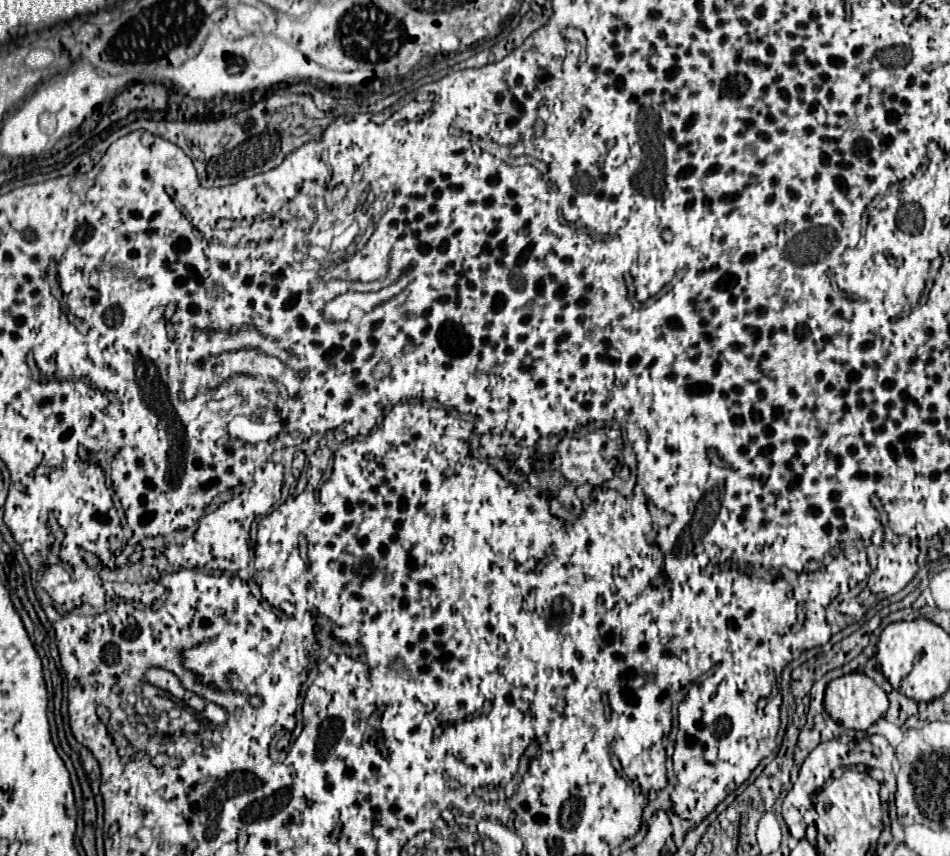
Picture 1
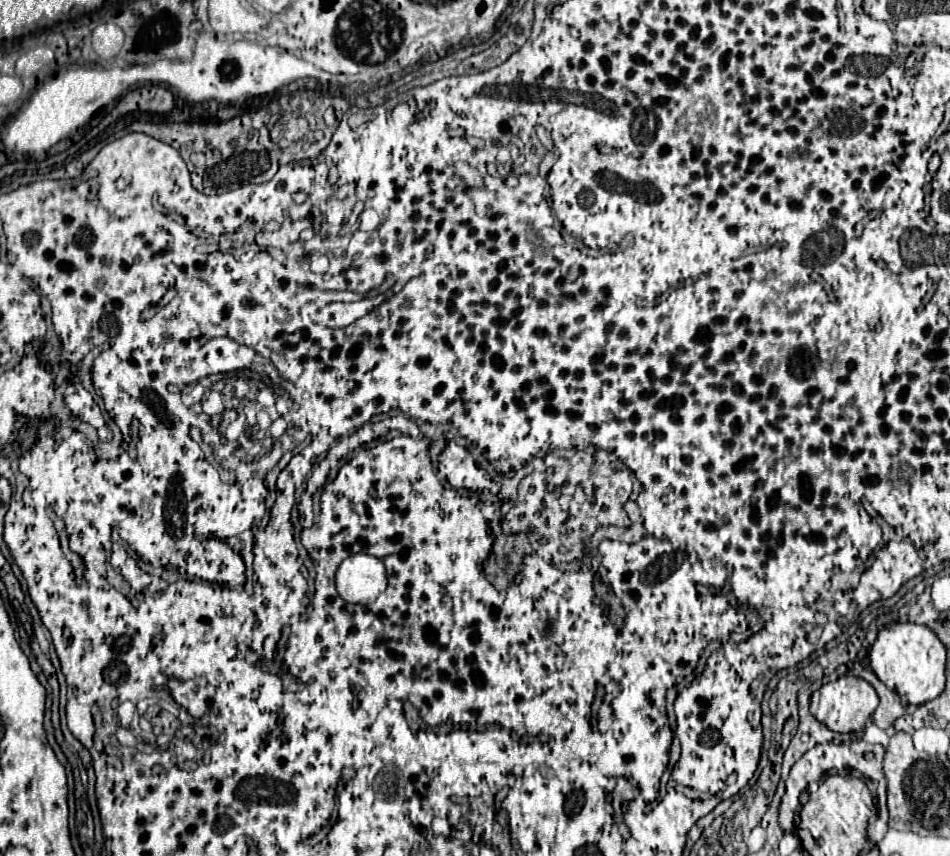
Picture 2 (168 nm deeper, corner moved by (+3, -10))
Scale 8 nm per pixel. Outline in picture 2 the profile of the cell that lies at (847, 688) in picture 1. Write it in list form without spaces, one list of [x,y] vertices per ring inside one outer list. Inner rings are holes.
[[[843,675],[833,683],[825,683],[819,689],[819,707],[815,711],[815,717],[827,725],[831,731],[837,733],[861,733],[863,727],[867,725],[867,721],[871,719],[871,715],[875,713],[879,705],[879,697],[875,693],[875,689],[861,677],[853,677],[853,675]]]

